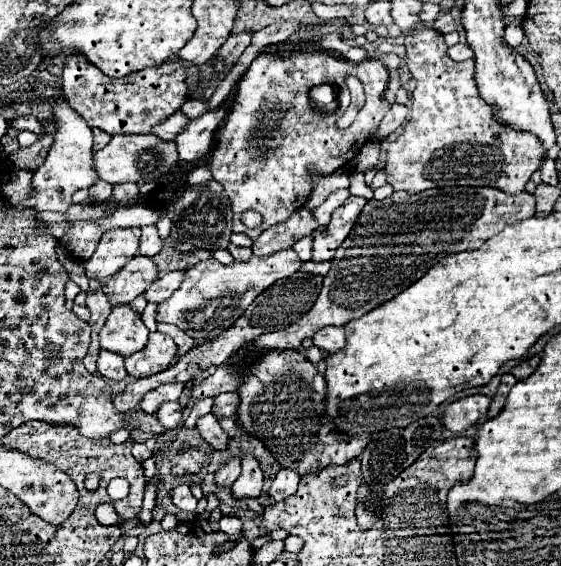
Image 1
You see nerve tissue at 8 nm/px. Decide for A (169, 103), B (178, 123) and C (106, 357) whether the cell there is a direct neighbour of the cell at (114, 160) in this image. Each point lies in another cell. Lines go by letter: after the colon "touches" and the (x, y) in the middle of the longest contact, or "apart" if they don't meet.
A: touches (131, 133)
B: touches (162, 138)
C: apart

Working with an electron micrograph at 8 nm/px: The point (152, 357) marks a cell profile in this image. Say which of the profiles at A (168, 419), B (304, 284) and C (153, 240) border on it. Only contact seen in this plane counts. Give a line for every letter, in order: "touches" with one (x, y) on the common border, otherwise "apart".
A: apart
B: touches (155, 373)
C: apart

